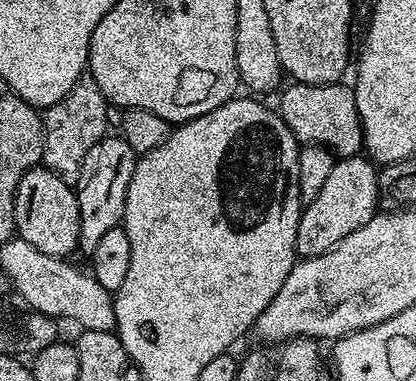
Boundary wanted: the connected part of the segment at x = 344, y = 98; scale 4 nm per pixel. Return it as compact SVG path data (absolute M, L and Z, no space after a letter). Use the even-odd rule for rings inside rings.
M299 83L289 84L289 89L280 97L278 112L290 127L297 142L306 145L325 145L337 158L357 156L364 149L364 132L360 126L360 116L356 106L356 95L351 88L344 83L331 85L302 85Z

